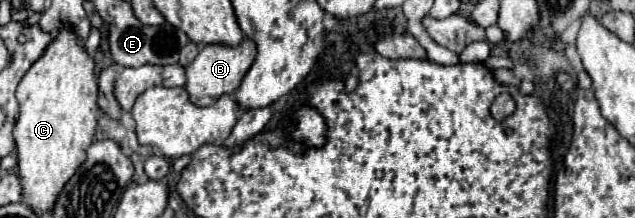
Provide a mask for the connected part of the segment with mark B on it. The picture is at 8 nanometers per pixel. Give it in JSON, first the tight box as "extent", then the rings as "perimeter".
{"extent":[185,38,255,106],"perimeter":[[[247,38],[237,48],[229,48],[229,46],[221,46],[221,44],[203,46],[199,56],[185,68],[185,76],[187,76],[185,90],[189,92],[189,100],[195,106],[207,106],[223,94],[233,94],[237,90],[237,86],[241,84],[243,76],[247,74],[247,70],[251,68],[253,60],[255,60],[255,44]]]}

